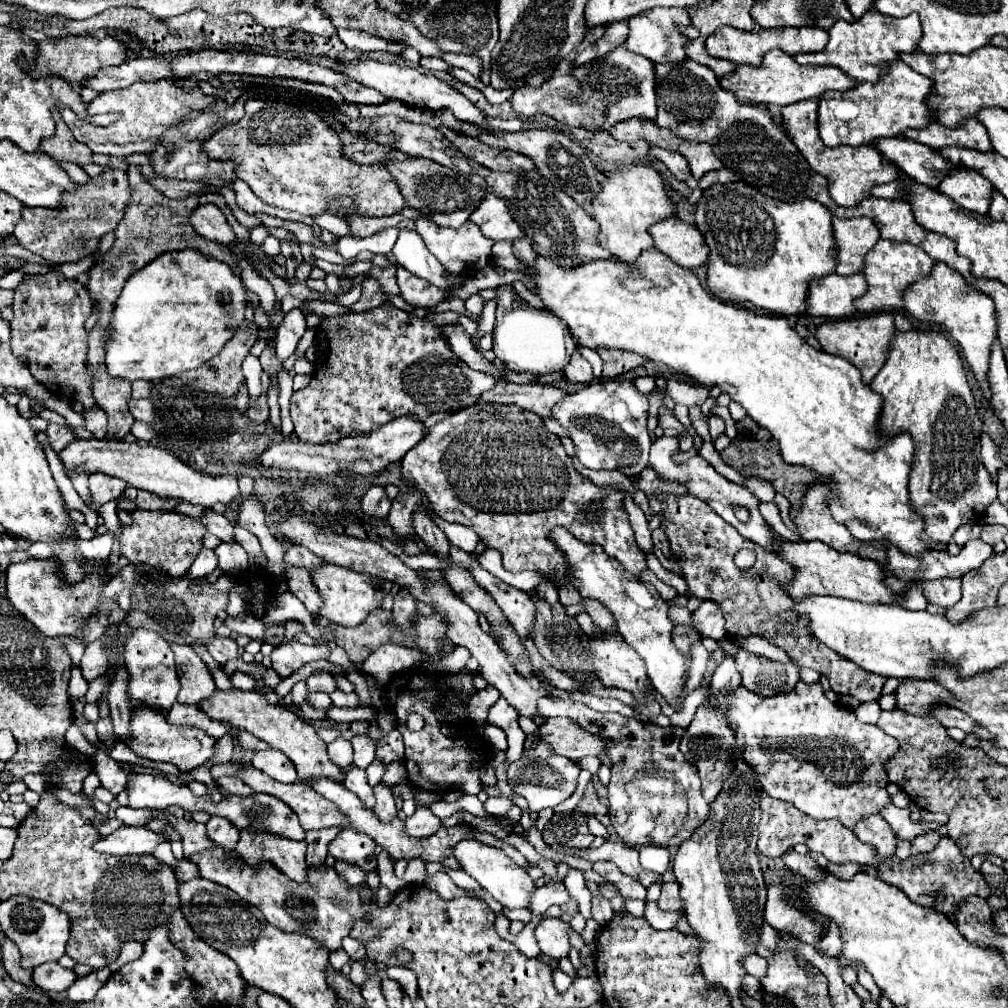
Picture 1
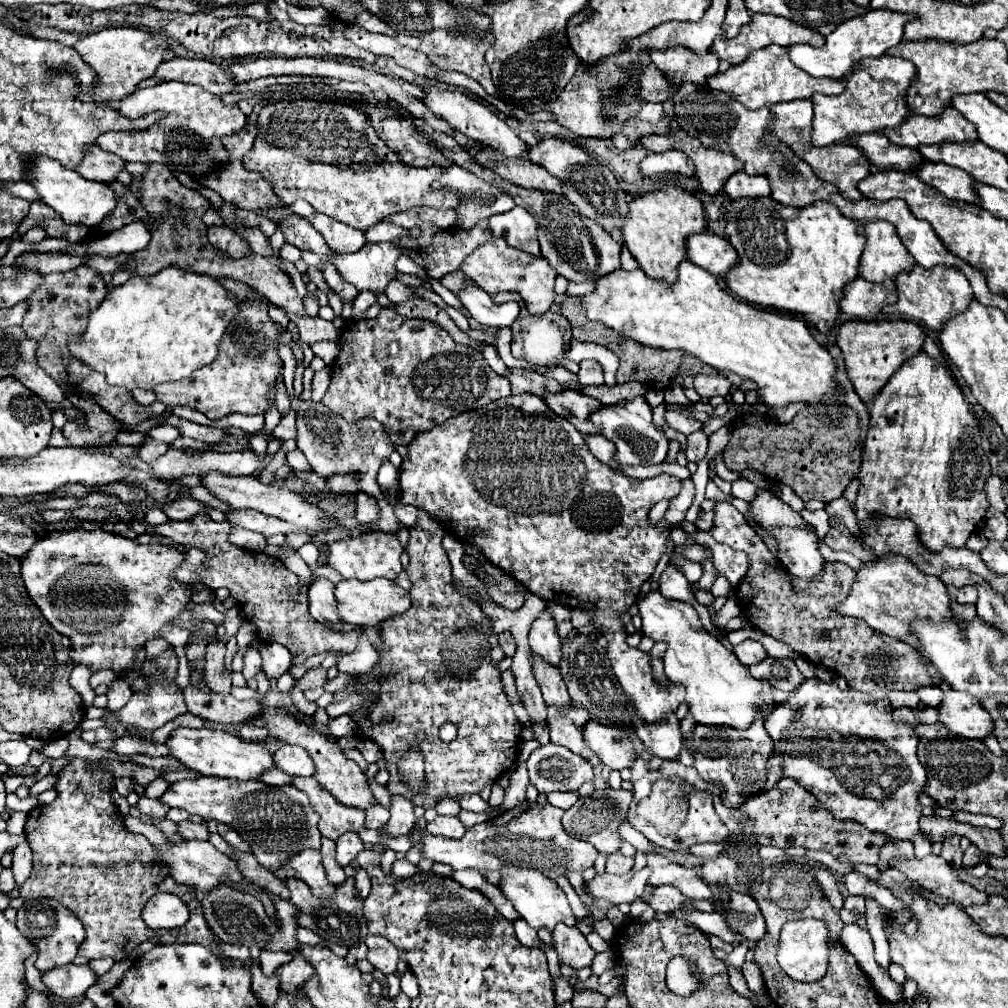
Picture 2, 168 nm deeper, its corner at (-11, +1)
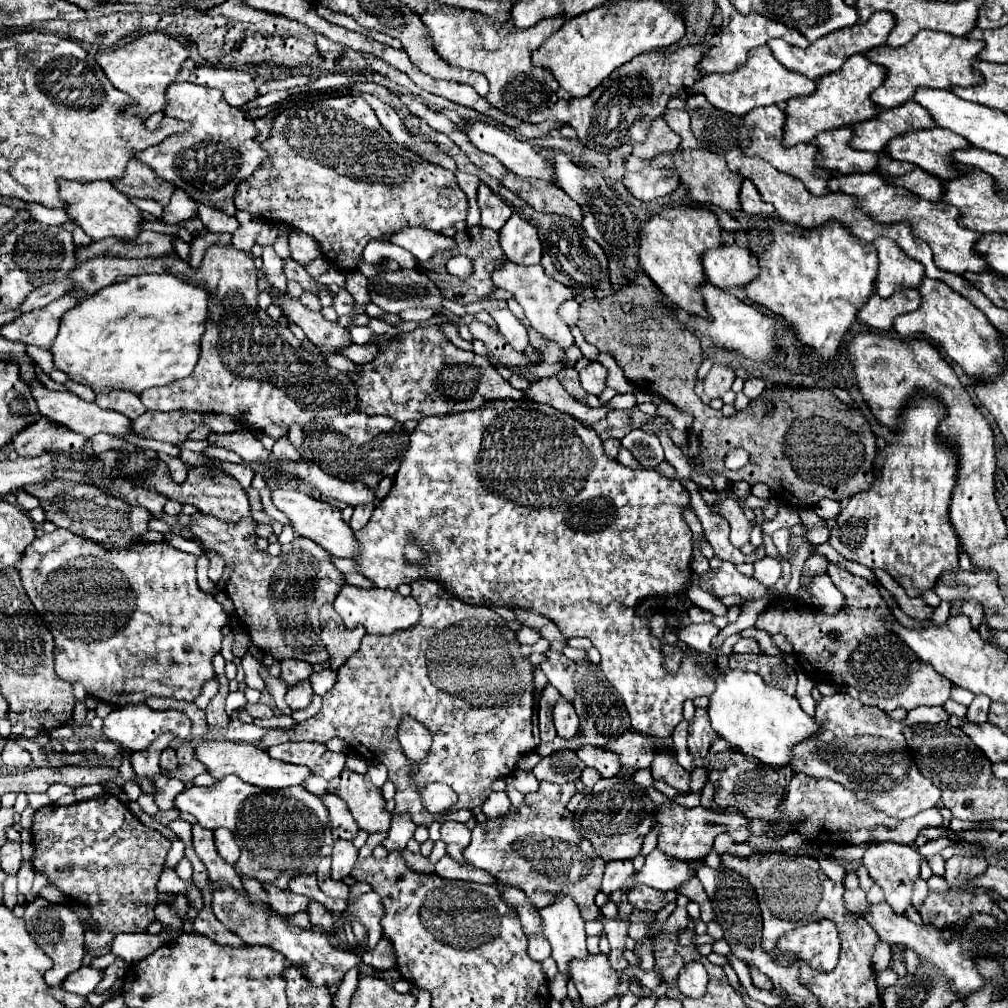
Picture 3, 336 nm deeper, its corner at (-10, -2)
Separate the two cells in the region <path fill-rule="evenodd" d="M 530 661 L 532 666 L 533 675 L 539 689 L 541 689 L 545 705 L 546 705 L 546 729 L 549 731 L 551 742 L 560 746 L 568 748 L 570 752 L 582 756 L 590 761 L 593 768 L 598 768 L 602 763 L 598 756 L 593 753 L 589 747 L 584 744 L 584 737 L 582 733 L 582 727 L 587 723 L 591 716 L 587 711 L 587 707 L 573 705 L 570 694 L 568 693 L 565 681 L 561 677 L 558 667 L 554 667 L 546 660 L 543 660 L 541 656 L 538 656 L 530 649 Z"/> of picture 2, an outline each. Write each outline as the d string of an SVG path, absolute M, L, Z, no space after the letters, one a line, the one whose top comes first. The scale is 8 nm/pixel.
M530 649L530 661L533 675L535 675L537 685L541 689L545 705L568 707L572 701L559 668L546 663L546 660L535 654L532 649Z
M568 704L568 707L552 707L546 705L546 729L549 731L551 742L568 748L570 752L590 761L593 768L602 763L598 756L584 744L582 727L591 716L587 707Z

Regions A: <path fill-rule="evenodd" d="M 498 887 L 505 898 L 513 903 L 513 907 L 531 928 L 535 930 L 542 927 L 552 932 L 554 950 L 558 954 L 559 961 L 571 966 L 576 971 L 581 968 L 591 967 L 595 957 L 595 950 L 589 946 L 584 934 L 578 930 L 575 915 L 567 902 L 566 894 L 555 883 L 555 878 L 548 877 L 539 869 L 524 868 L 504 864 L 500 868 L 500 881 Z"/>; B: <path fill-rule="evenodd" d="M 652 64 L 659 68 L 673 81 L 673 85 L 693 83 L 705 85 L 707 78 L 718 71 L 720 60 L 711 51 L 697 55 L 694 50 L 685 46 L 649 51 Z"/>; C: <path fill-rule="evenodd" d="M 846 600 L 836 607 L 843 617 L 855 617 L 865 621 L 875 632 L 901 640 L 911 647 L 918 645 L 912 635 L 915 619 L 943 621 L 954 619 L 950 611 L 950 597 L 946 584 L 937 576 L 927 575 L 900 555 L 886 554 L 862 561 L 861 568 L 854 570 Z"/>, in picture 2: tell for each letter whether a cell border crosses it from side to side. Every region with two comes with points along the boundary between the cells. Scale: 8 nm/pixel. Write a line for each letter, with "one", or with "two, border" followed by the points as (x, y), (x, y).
A: two, border (575, 925), (558, 922), (552, 931)
B: one
C: one

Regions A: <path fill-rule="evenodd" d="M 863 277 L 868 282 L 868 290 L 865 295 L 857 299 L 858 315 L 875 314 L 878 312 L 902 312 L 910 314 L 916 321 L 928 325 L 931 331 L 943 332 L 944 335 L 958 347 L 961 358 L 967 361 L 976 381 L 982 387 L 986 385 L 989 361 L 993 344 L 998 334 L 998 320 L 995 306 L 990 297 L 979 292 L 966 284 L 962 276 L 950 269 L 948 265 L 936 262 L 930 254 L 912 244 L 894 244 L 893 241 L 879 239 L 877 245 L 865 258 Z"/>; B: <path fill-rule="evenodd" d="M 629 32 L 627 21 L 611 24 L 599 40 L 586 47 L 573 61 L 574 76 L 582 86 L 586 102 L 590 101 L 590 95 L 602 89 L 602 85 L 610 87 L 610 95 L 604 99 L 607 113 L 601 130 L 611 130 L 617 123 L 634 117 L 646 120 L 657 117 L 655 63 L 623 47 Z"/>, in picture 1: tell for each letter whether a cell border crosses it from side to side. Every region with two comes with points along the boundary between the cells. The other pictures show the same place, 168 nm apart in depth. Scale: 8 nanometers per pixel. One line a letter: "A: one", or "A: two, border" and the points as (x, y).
A: two, border (937, 263), (926, 277), (922, 277), (913, 283), (904, 292), (902, 300), (905, 312)
B: two, border (622, 46), (614, 48), (604, 56), (575, 67)

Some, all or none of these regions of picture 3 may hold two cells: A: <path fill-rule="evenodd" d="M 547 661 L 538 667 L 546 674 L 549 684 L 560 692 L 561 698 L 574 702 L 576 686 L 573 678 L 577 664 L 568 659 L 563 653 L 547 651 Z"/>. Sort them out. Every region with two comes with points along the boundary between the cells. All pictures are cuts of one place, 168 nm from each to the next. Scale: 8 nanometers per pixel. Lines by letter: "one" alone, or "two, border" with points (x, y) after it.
A: one

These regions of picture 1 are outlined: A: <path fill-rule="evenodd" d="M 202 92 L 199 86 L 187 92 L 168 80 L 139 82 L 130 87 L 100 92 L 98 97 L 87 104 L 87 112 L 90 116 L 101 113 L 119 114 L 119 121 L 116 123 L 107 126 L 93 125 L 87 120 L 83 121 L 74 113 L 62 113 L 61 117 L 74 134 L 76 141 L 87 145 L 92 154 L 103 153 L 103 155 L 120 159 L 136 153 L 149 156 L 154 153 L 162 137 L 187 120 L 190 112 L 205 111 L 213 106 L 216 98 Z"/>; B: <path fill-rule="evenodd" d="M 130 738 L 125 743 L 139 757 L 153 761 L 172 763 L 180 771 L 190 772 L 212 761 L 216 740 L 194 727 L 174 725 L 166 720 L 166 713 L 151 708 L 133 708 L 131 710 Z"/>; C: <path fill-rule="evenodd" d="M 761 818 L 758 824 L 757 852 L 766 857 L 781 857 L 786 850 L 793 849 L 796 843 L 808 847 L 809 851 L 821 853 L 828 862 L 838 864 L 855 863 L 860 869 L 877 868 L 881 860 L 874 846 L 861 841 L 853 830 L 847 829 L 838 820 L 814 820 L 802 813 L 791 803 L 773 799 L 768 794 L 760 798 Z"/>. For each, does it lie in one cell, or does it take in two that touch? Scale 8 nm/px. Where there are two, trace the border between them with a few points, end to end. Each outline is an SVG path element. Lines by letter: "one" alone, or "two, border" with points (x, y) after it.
A: one
B: one
C: one

